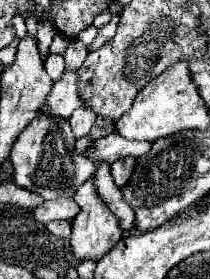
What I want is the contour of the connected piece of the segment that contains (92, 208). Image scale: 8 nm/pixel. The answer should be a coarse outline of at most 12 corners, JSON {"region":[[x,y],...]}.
{"region":[[91,176],[75,192],[71,248],[99,260],[121,236]]}

